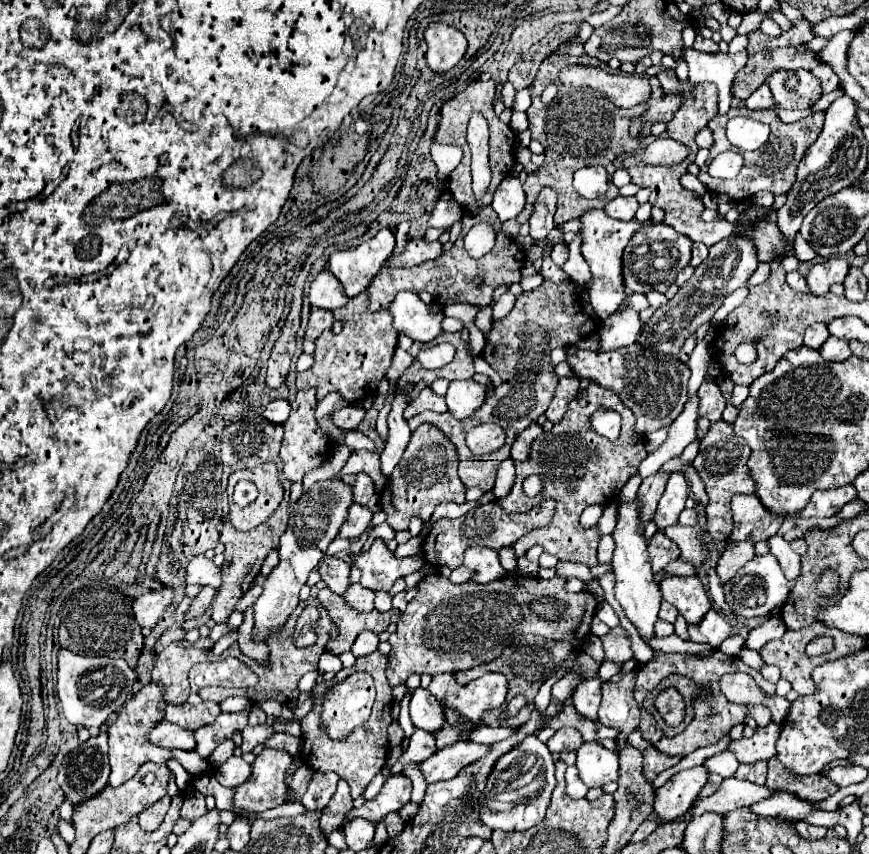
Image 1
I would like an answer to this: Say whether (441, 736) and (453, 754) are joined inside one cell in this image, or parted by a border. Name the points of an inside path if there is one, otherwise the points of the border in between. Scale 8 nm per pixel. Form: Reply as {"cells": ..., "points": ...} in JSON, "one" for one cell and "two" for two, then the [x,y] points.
{"cells":"two","points":[[439,750],[443,749],[444,747],[447,747],[448,745],[453,745],[454,743],[459,742],[459,740],[461,739],[465,739]]}

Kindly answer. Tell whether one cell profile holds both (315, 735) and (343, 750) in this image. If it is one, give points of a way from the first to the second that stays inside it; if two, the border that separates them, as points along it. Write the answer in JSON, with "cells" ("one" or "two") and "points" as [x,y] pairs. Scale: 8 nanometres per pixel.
{"cells":"one","points":[[327,749]]}

